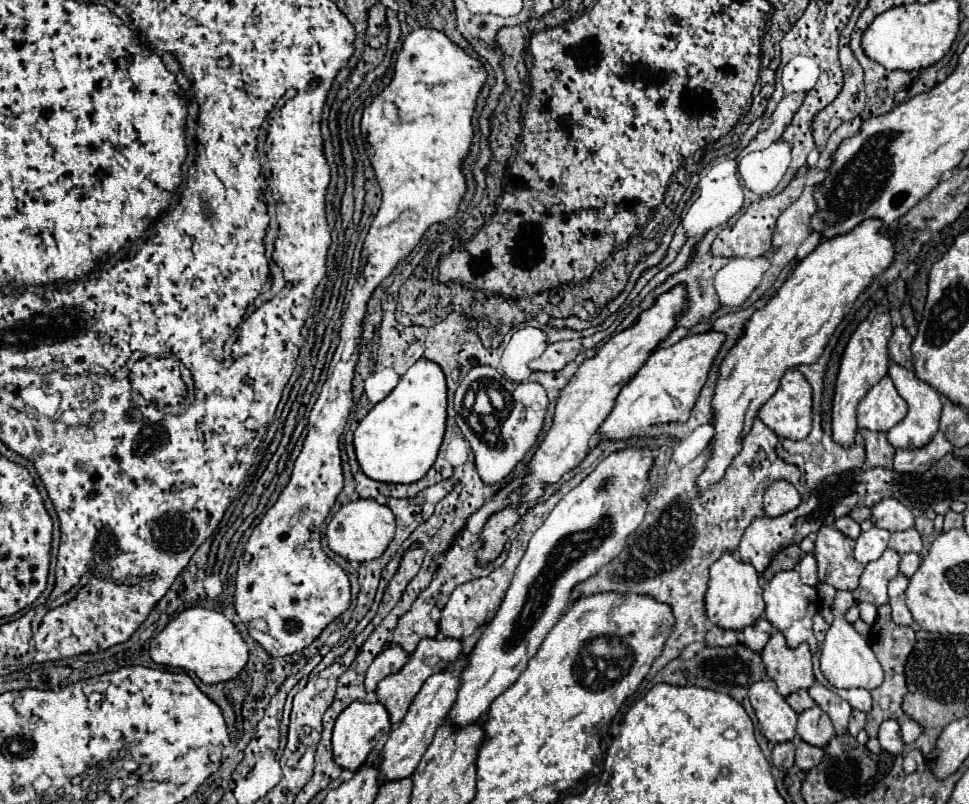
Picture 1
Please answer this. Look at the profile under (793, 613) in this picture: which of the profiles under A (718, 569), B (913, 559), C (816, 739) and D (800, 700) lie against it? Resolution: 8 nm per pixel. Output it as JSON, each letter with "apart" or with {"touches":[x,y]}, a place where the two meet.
{"A":{"touches":[763,599]},"B":"apart","C":"apart","D":"apart"}

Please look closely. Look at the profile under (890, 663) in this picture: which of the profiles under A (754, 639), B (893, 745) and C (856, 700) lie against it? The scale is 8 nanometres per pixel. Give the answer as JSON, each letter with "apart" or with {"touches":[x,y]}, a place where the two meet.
{"A":"apart","B":{"touches":[883,722]},"C":{"touches":[871,701]}}

